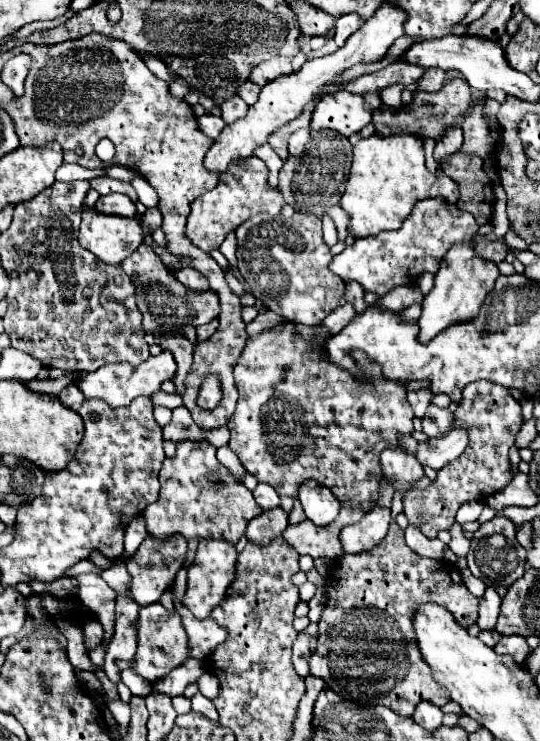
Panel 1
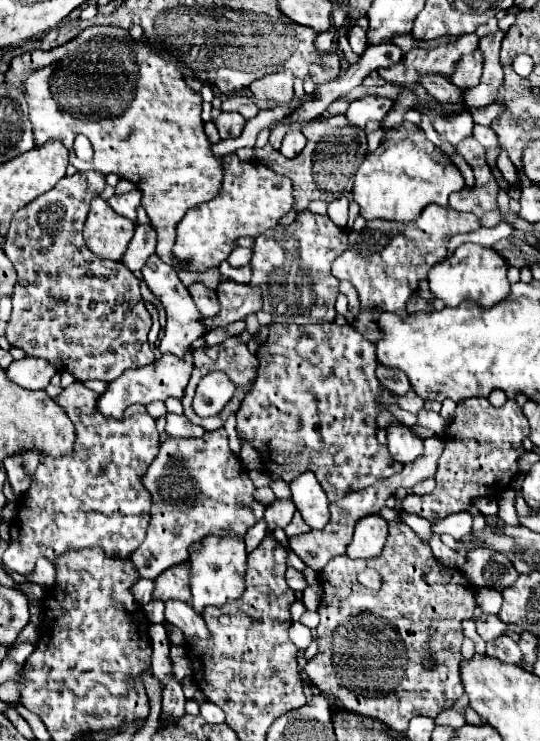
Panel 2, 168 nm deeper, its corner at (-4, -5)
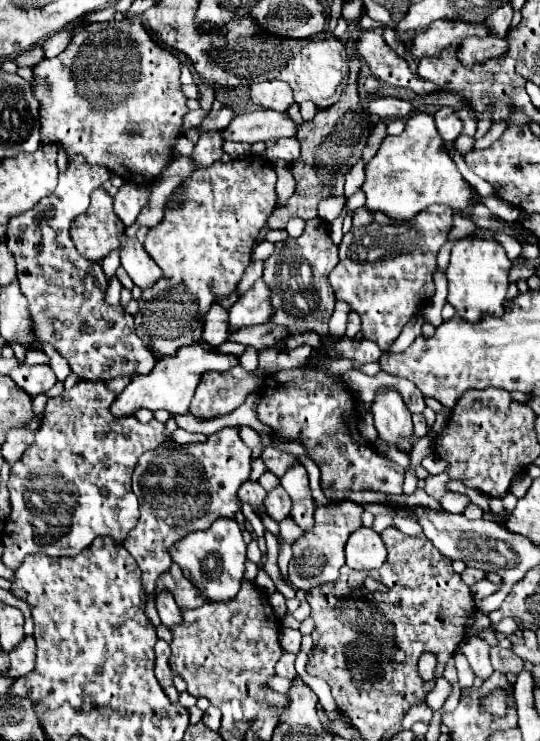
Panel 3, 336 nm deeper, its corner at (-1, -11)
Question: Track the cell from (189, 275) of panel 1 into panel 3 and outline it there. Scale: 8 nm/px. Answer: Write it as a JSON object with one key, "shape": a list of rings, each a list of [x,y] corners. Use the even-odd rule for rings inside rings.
{"shape":[[[218,303],[212,305],[204,319],[204,333],[202,339],[210,345],[222,345],[230,337],[230,323],[228,323],[228,311],[220,307]]]}

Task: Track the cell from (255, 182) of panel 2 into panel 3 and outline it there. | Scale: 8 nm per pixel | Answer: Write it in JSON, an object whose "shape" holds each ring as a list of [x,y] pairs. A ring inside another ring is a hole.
{"shape":[[[256,157],[234,159],[228,163],[212,163],[206,169],[192,171],[184,183],[184,201],[176,209],[166,209],[164,219],[152,227],[146,235],[144,249],[162,269],[162,285],[164,289],[156,299],[146,299],[146,293],[138,301],[138,313],[134,315],[134,323],[138,323],[138,337],[146,341],[152,353],[170,355],[178,351],[182,345],[192,345],[202,339],[202,327],[206,311],[210,311],[210,303],[216,303],[220,297],[228,297],[236,291],[244,269],[250,263],[254,239],[260,229],[266,225],[268,217],[276,209],[276,171],[270,163],[260,161]]]}

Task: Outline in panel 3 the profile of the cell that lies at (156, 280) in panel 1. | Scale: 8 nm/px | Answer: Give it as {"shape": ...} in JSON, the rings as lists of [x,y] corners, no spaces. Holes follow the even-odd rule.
{"shape":[[[258,279],[252,289],[248,289],[228,311],[230,313],[230,329],[242,329],[250,325],[260,325],[272,319],[274,309],[270,303],[270,289],[266,289],[264,279]]]}

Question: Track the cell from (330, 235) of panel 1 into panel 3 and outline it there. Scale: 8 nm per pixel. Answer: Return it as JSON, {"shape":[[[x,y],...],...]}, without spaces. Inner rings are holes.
{"shape":[[[340,195],[340,197],[324,197],[318,203],[318,215],[324,221],[334,221],[342,213],[344,203],[346,203],[346,195]]]}

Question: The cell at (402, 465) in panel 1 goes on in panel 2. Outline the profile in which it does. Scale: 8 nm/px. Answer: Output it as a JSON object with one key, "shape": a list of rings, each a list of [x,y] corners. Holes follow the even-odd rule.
{"shape":[[[391,425],[387,427],[389,437],[389,453],[399,463],[411,463],[423,453],[423,441],[405,425]]]}

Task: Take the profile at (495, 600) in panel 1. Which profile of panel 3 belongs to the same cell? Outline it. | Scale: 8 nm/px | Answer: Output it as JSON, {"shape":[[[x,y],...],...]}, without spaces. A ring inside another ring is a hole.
{"shape":[[[468,635],[466,637],[466,645],[460,647],[462,653],[466,655],[468,663],[470,663],[470,669],[476,677],[480,679],[488,679],[492,675],[492,665],[490,665],[490,645],[486,645],[482,639],[478,639],[476,635]]]}

